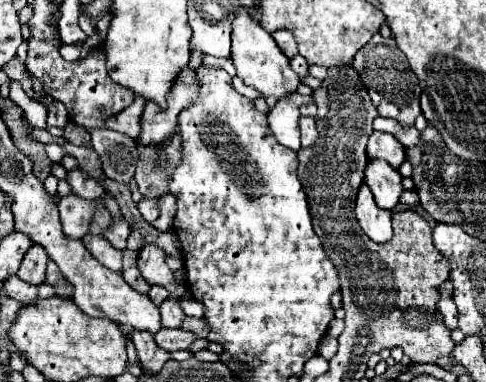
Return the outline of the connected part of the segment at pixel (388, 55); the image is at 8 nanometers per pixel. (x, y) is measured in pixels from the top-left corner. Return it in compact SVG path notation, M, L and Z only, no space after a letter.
M374 34L372 40L358 50L354 56L354 70L360 74L364 86L368 88L368 94L378 108L380 116L396 118L404 126L414 124L414 118L422 112L420 110L420 84L416 80L416 74L410 70L406 56L396 46L394 38L382 38L380 34Z

